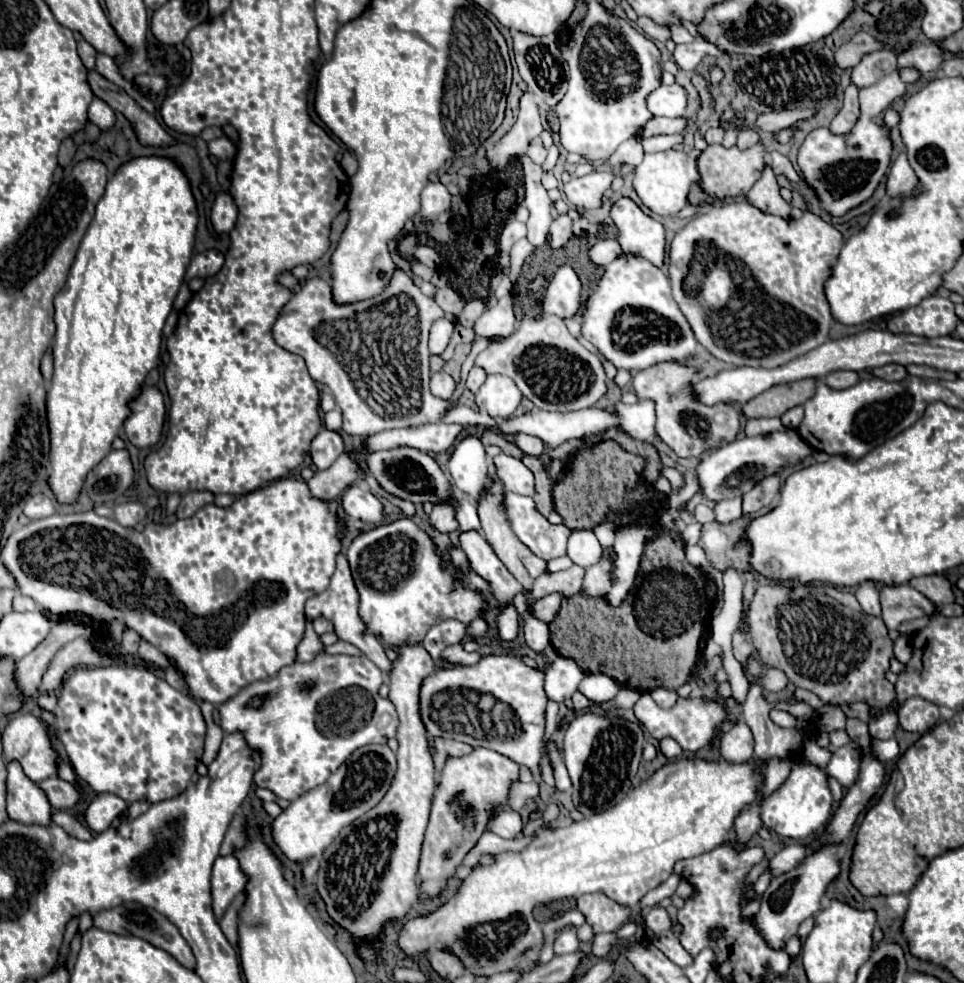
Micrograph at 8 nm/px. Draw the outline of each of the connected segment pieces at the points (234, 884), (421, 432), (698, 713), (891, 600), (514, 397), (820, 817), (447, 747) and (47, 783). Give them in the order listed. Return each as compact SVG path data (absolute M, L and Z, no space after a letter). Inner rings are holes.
M235 856L217 858L211 874L211 898L213 898L213 910L215 918L221 920L233 898L245 888L247 876L239 870L239 862Z
M427 424L421 428L399 428L385 430L369 436L361 450L389 450L399 446L411 446L419 452L443 452L453 446L457 434L463 430L459 424Z
M641 694L641 700L635 704L635 716L639 722L655 736L657 740L671 736L679 742L679 746L687 752L697 752L707 746L707 742L713 738L713 730L727 718L725 702L721 700L709 700L709 698L679 698L675 706L663 710L655 704L655 700L649 694Z
M909 584L883 586L881 588L881 608L883 622L889 630L899 628L899 624L921 618L923 614L933 614L935 604L931 604L921 592Z
M491 374L485 384L475 394L475 402L479 408L485 408L493 418L511 416L521 404L521 390L511 382L511 378L501 374Z
M805 758L791 760L791 772L787 780L763 800L761 820L769 830L775 830L783 838L805 840L809 834L823 828L833 812L833 798L829 790L829 776L825 768L811 764Z
M435 738L435 754L433 754L433 758L435 758L435 768L437 768L437 772L443 768L445 760L447 760L449 756L463 756L463 754L467 754L469 750L471 750L471 746L467 746L467 744L463 744L463 742L445 740L445 738Z
M55 776L43 780L39 784L39 788L47 794L47 800L49 800L51 808L55 808L55 810L67 810L67 808L75 806L75 802L81 796L81 790L77 786L65 782L65 780L59 780Z

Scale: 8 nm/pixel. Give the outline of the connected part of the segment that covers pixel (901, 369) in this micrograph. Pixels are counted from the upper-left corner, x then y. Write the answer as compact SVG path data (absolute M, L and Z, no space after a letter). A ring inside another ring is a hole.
M887 364L887 366L875 368L875 370L873 370L873 374L875 374L877 378L889 380L889 382L893 382L893 380L903 380L903 378L907 378L907 370L905 370L905 366L901 366L901 364Z

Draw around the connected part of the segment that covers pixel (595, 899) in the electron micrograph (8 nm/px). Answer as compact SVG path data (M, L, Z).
M585 894L577 900L577 908L585 914L595 934L613 932L615 900L607 898L605 894Z

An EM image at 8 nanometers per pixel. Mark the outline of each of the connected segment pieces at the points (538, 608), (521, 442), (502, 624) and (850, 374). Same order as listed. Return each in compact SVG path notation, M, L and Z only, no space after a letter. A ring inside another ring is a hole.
M557 596L557 600L549 600L549 598L543 598L539 600L535 606L533 606L533 616L545 620L545 622L551 622L555 618L555 614L559 612L559 606L561 606L561 598Z
M519 434L514 444L529 455L538 456L545 450L544 443L537 437Z
M509 604L505 610L501 610L497 614L497 628L499 628L499 634L503 640L507 642L513 642L519 634L519 614L515 610L513 604Z
M837 370L837 372L831 372L825 378L825 382L831 388L849 388L849 386L855 386L859 382L859 372L855 372L855 370Z

